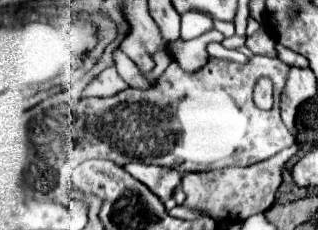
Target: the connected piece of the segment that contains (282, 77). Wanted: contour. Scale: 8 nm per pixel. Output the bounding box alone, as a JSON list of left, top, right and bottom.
[22,55,294,205]

